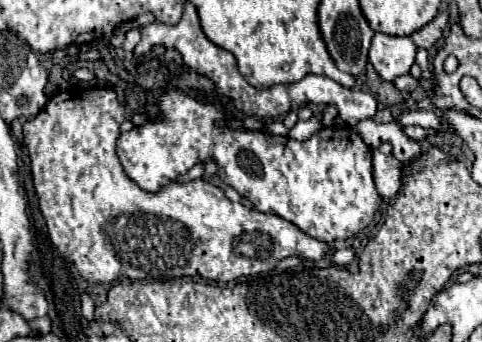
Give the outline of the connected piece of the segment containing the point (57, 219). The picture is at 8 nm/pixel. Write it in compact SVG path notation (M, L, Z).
M71 88L55 94L43 112L23 124L33 184L41 214L49 228L49 238L57 246L59 254L73 262L87 282L109 284L121 278L161 280L177 276L199 276L205 280L229 282L241 276L269 272L287 256L321 260L333 250L333 244L307 236L281 216L263 214L255 208L249 210L239 202L231 202L223 190L211 182L171 182L157 194L143 192L133 180L127 178L115 154L119 124L123 120L125 110L113 90Z

